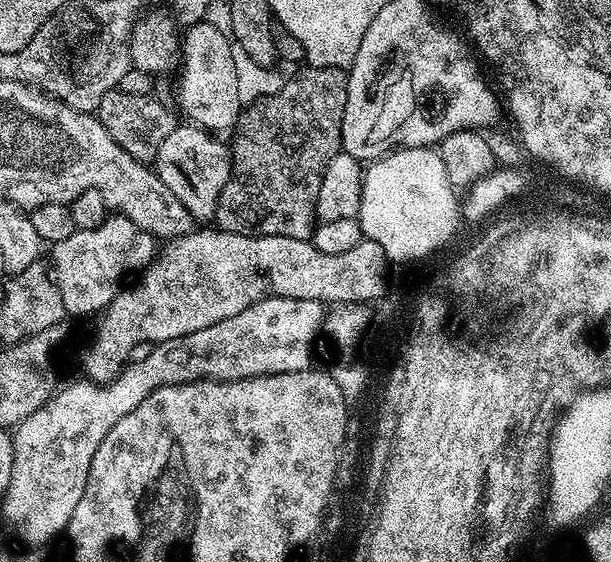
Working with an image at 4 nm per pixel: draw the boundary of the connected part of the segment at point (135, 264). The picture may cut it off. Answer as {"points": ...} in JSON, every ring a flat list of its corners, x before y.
{"points":[[120,215,106,216,100,225,90,229,77,228,68,239,52,245,51,276,63,295,66,314,90,318,100,314,126,278,144,269,158,249,152,233]]}

